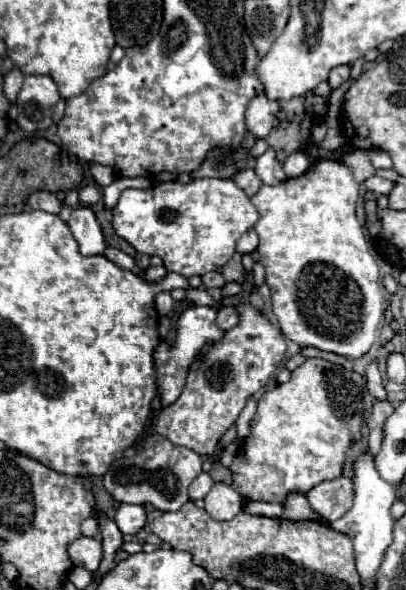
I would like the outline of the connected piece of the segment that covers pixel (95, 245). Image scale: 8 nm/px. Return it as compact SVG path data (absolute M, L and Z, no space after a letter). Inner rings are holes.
M77 207L71 213L71 219L67 221L77 245L79 253L89 257L89 255L103 255L105 251L105 241L101 227L95 219L95 213L89 207Z

